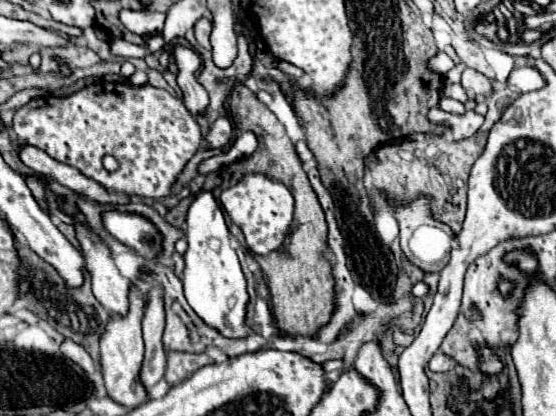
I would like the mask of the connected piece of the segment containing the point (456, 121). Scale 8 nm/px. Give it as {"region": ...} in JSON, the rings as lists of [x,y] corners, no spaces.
{"region":[[[431,109],[429,111],[429,119],[433,123],[449,125],[449,131],[443,137],[449,137],[449,139],[455,139],[455,141],[461,141],[461,139],[467,139],[467,137],[475,135],[479,131],[479,127],[483,125],[483,121],[485,121],[485,117],[479,115],[479,113],[475,113],[473,109],[467,111],[463,117],[445,113],[441,109]]]}

